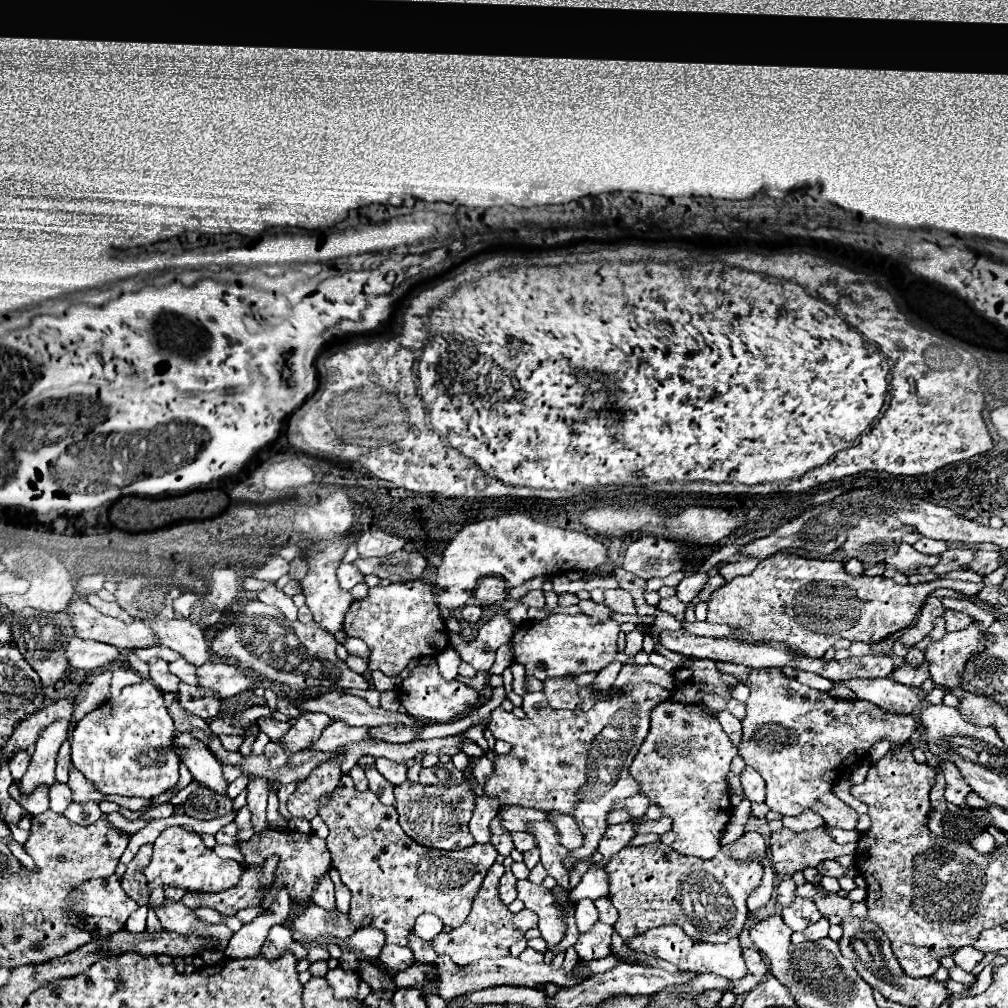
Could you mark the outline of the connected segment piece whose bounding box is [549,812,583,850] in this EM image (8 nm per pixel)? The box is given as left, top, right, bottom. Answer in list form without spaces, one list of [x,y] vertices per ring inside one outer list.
[[[549,812],[551,814],[551,822],[555,824],[565,848],[569,850],[577,850],[583,846],[583,834],[579,830],[579,824],[573,816],[565,816],[559,812]]]

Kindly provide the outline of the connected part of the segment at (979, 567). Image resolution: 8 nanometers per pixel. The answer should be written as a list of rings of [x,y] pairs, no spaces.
[[[977,550],[975,558],[971,562],[969,570],[975,570],[979,574],[991,574],[1001,564],[1001,552],[999,550]]]

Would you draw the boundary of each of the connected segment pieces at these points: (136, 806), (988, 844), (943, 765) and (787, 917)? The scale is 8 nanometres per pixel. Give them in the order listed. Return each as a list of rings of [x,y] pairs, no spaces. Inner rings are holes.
[[[119,795],[103,796],[103,800],[115,802],[118,805],[125,807],[131,811],[137,811],[143,806],[149,804],[148,799],[139,797],[123,797]]]
[[[981,832],[979,836],[975,836],[971,840],[971,846],[975,850],[979,850],[981,854],[991,854],[993,850],[997,850],[997,842],[995,842],[995,838],[989,832]]]
[[[941,762],[936,767],[936,772],[939,773],[941,770],[943,770],[945,782],[947,782],[947,788],[945,788],[947,802],[953,802],[961,808],[967,808],[966,797],[971,789],[958,768],[950,762]]]
[[[797,898],[791,908],[783,908],[783,922],[793,932],[803,932],[807,926],[815,924],[821,918],[815,902],[809,898]]]

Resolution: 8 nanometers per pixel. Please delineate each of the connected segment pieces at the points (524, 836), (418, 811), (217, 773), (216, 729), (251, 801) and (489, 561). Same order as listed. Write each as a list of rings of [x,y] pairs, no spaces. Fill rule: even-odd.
[[[511,832],[511,836],[513,836],[513,844],[515,844],[515,848],[521,850],[521,852],[533,850],[533,848],[537,846],[535,836],[529,834],[529,832]]]
[[[469,764],[465,770],[465,780],[457,786],[425,786],[411,784],[411,780],[395,786],[395,808],[399,812],[399,824],[405,834],[423,846],[441,850],[459,850],[473,844],[473,836],[467,830],[477,800],[477,794],[473,792],[473,782],[473,764]]]
[[[177,732],[175,734],[175,752],[179,752],[179,758],[187,764],[191,776],[207,786],[209,790],[227,796],[229,782],[223,778],[223,764],[215,758],[215,754],[199,740],[195,740],[189,734]]]
[[[227,716],[227,718],[215,718],[215,720],[211,720],[211,722],[209,722],[209,728],[211,728],[211,732],[217,734],[217,736],[221,736],[221,734],[245,734],[245,730],[235,728],[235,726],[231,724],[231,718],[229,718],[229,716]]]
[[[249,776],[249,778],[251,780],[249,780],[249,786],[247,786],[247,808],[251,808],[255,830],[263,832],[263,830],[269,828],[267,818],[265,818],[269,778],[263,778],[263,776]]]
[[[503,514],[497,518],[485,518],[485,520],[463,526],[457,532],[457,536],[451,540],[447,550],[443,552],[443,562],[441,562],[441,566],[437,570],[437,578],[435,578],[437,604],[441,610],[441,616],[445,616],[445,618],[455,608],[463,608],[469,602],[473,588],[481,576],[495,574],[495,576],[501,576],[509,586],[519,586],[535,576],[543,576],[543,574],[555,576],[569,572],[569,570],[595,570],[597,566],[601,566],[605,562],[607,562],[607,548],[603,546],[603,542],[595,540],[593,536],[589,536],[585,532],[547,526],[547,524],[535,522],[535,520],[521,516],[521,514]]]

